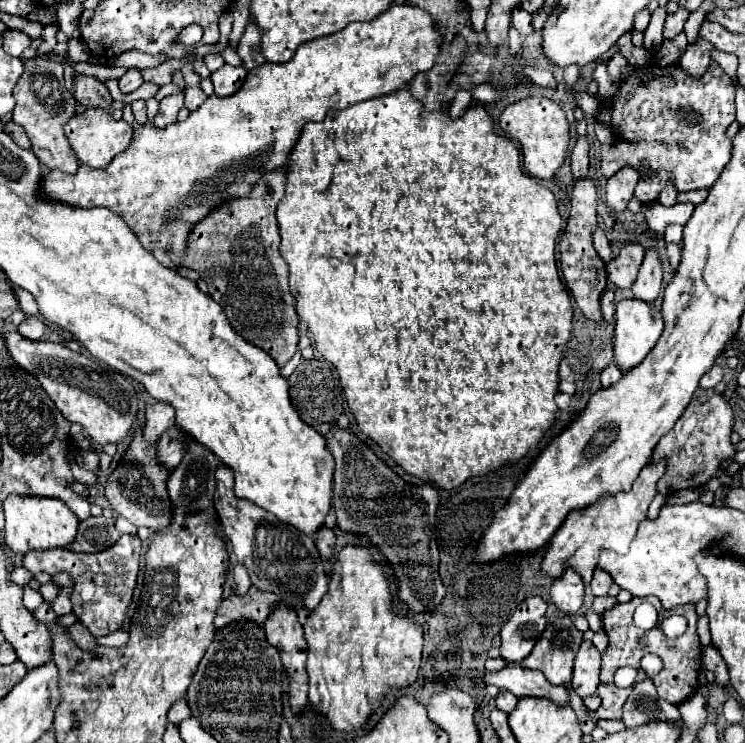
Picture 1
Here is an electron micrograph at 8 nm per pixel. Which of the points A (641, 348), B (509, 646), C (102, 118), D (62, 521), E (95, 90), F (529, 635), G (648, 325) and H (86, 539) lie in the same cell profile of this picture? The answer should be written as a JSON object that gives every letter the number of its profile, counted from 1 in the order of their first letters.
{"A":1,"B":2,"C":3,"D":4,"E":5,"F":2,"G":1,"H":6}

